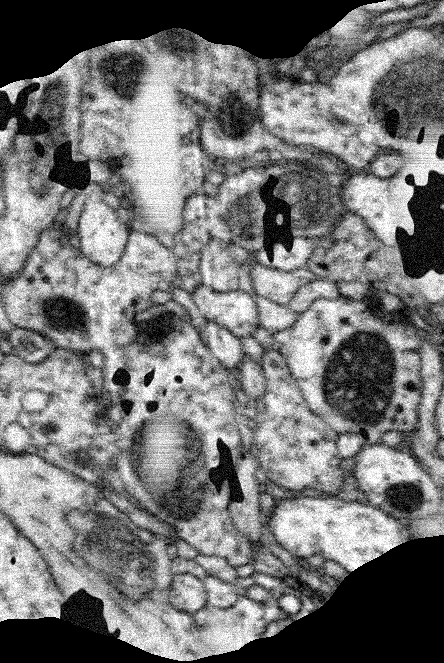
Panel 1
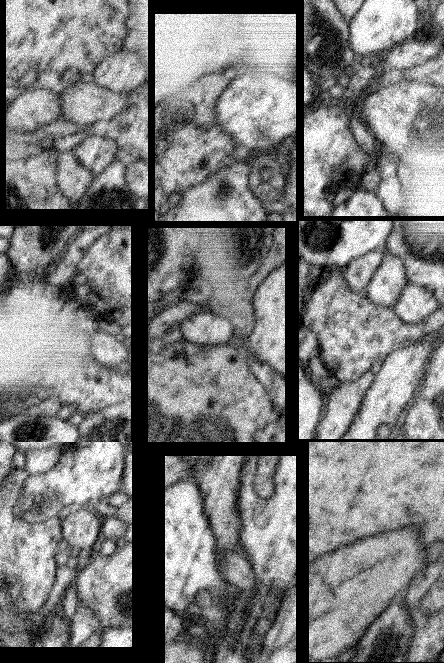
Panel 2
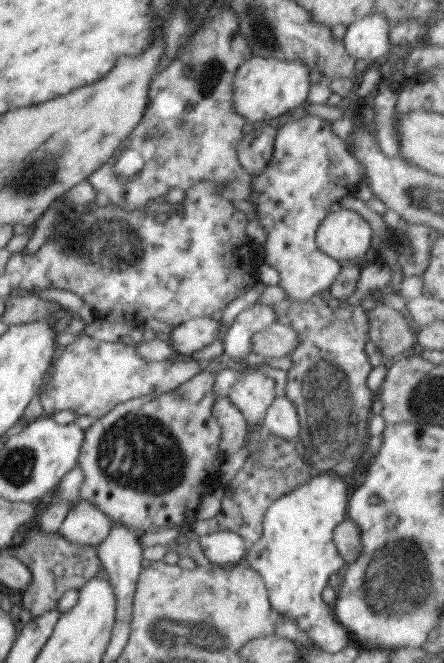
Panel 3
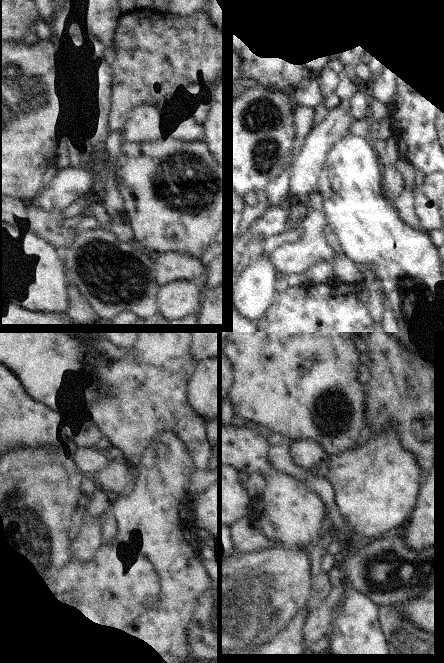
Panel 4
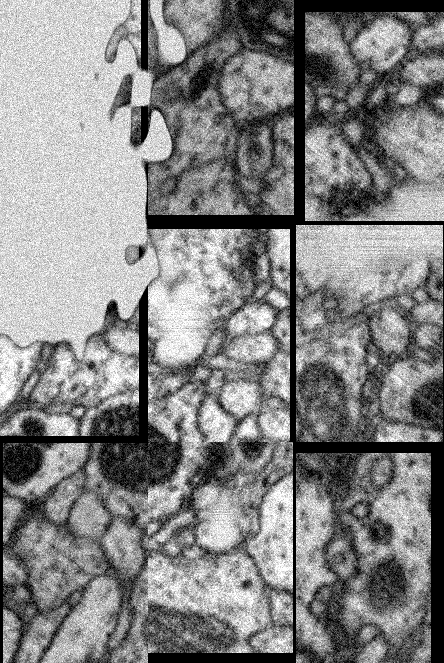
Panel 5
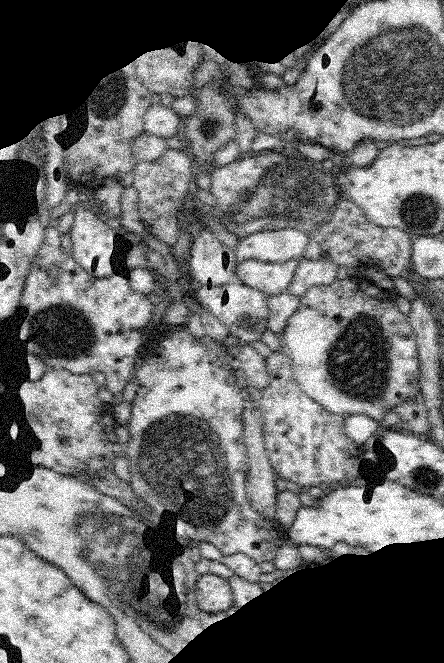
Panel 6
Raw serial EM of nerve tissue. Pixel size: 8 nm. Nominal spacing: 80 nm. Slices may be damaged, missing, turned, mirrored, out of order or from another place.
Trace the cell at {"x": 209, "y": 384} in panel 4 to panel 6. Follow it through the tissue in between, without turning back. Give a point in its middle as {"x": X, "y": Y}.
{"x": 242, "y": 309}

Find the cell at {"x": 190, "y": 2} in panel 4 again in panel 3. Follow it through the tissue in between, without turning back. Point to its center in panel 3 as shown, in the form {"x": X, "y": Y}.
{"x": 15, "y": 574}

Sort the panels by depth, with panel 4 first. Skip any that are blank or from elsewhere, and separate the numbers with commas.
4, 2, 5, 3, 1, 6

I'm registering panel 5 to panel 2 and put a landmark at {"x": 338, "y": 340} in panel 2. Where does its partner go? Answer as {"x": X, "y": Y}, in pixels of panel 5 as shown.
{"x": 42, "y": 564}

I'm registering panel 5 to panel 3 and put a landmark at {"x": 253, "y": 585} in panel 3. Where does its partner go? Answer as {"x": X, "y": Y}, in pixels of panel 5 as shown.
{"x": 250, "y": 575}

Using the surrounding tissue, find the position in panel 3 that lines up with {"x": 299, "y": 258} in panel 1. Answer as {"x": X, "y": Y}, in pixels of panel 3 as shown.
{"x": 275, "y": 424}

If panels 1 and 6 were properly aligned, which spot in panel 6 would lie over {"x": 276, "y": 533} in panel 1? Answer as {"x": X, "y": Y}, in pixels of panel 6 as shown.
{"x": 298, "y": 526}

